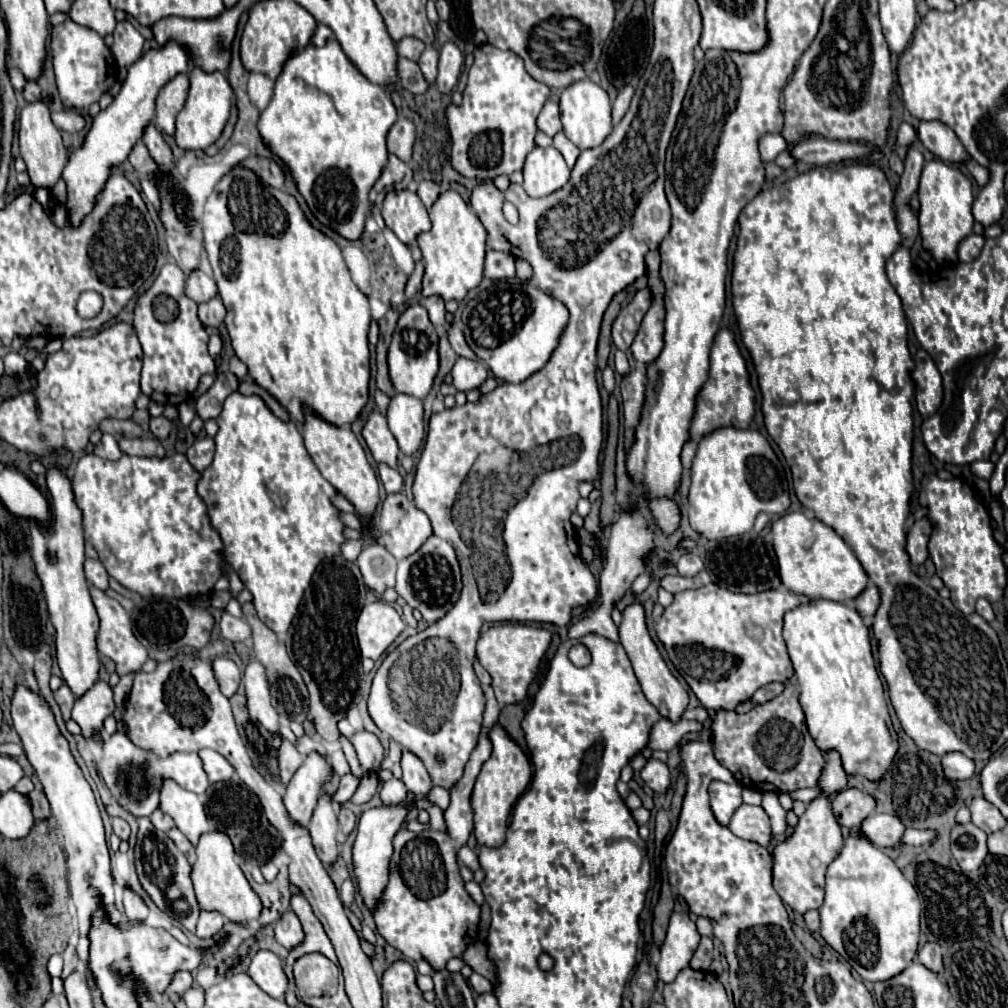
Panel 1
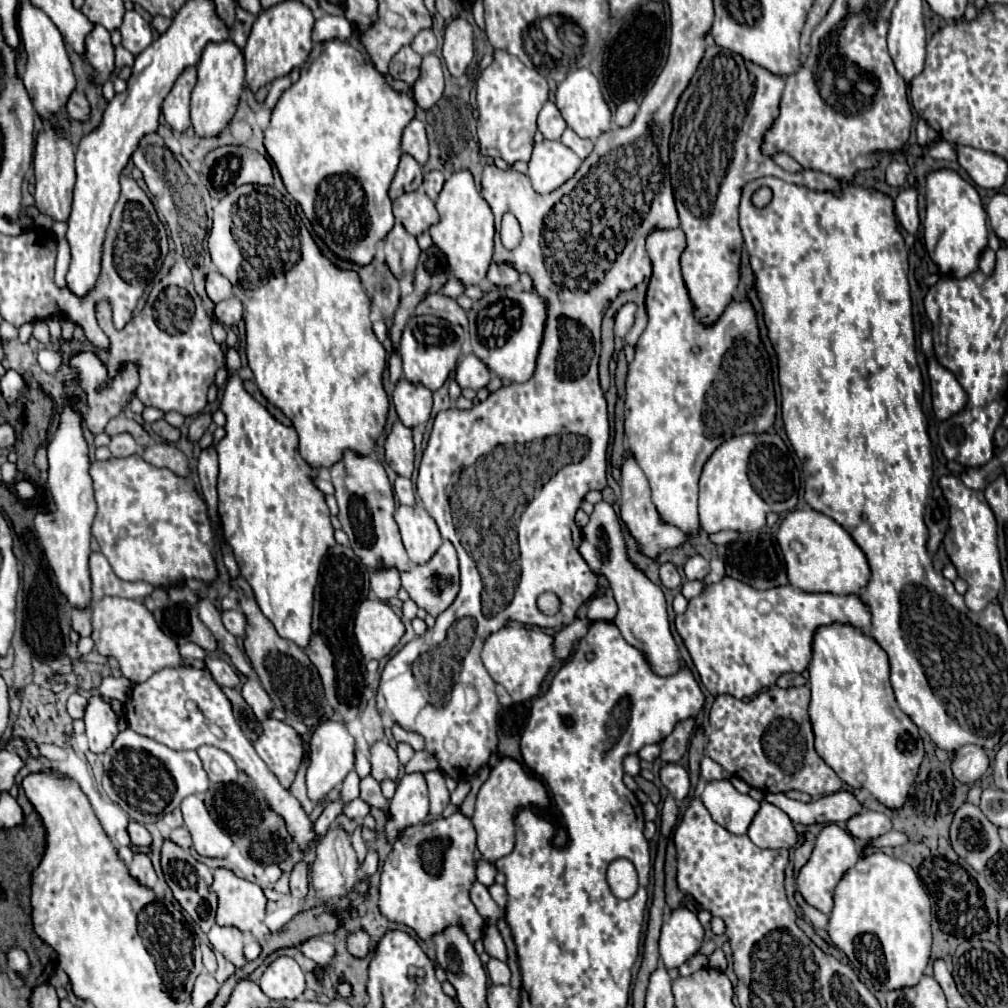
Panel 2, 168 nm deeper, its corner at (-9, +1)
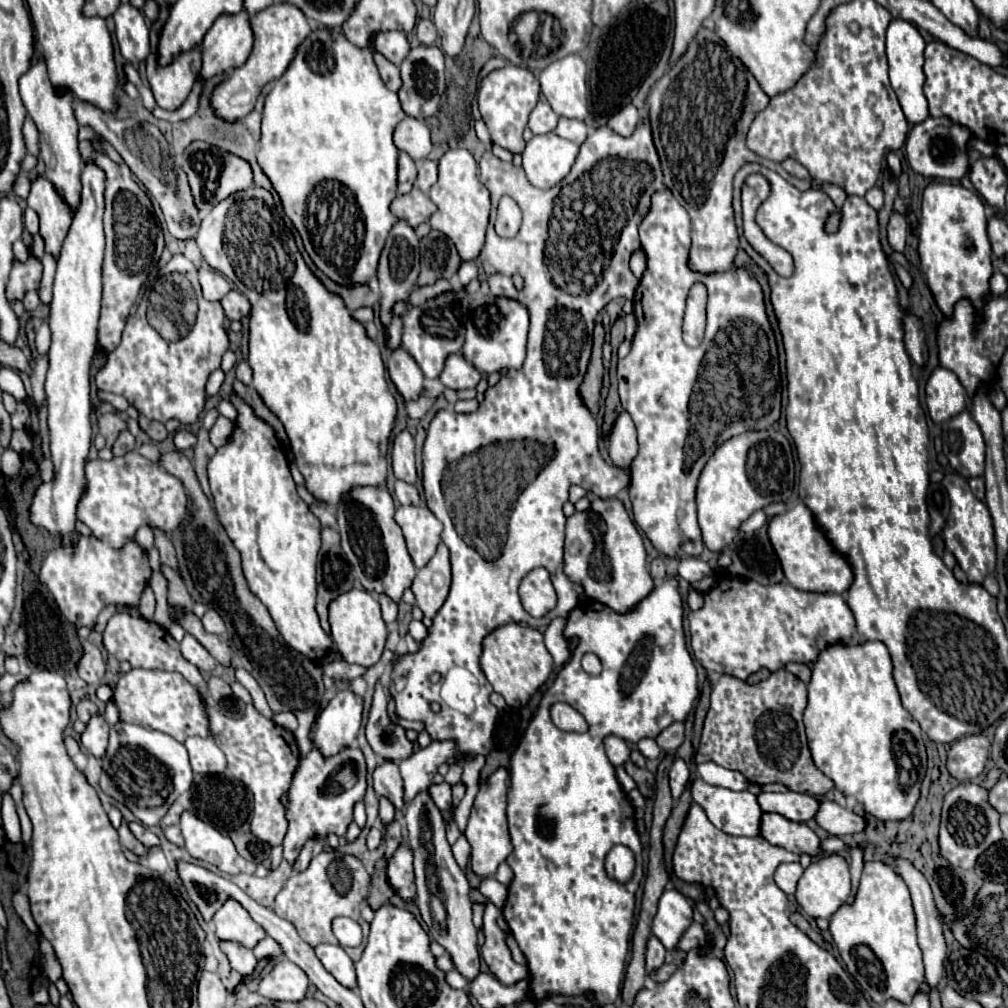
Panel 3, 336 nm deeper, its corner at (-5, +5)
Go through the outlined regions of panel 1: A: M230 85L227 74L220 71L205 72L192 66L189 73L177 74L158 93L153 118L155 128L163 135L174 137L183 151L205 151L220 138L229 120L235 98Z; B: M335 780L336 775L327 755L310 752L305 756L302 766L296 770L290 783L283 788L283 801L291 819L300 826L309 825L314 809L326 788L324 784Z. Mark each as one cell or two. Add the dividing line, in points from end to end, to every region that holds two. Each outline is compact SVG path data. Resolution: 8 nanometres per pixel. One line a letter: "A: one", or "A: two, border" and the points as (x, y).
A: two, border (189, 73), (187, 95), (175, 117), (174, 137)
B: one

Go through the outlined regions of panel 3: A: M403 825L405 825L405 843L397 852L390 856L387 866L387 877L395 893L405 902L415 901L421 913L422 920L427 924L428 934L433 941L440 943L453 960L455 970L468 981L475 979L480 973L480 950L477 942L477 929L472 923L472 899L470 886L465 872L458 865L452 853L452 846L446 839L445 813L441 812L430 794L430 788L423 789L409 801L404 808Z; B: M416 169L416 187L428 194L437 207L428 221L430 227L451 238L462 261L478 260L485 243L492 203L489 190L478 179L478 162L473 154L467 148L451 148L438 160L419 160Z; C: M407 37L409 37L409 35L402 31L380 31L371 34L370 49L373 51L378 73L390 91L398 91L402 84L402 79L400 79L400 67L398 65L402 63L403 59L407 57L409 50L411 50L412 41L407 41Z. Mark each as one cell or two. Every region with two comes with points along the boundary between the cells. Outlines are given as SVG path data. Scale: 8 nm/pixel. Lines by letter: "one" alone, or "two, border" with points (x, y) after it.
A: two, border (405, 842), (412, 854), (415, 899)
B: two, border (438, 160), (437, 180), (429, 189), (428, 194)
C: two, border (373, 52), (379, 52), (397, 65)

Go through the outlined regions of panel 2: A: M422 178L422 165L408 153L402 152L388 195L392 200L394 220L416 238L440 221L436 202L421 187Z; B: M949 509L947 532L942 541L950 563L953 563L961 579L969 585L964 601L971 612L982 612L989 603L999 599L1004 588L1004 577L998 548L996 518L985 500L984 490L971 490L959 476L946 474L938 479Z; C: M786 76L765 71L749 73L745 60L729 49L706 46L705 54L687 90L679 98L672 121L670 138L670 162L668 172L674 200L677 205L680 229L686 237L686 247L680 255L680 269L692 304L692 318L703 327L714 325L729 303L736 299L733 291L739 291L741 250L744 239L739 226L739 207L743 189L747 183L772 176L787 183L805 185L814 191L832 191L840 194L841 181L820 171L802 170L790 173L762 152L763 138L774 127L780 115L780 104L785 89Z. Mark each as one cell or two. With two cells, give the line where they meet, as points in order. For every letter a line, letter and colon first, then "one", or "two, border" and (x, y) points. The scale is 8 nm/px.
A: two, border (420, 187), (406, 191), (392, 200)
B: one
C: one

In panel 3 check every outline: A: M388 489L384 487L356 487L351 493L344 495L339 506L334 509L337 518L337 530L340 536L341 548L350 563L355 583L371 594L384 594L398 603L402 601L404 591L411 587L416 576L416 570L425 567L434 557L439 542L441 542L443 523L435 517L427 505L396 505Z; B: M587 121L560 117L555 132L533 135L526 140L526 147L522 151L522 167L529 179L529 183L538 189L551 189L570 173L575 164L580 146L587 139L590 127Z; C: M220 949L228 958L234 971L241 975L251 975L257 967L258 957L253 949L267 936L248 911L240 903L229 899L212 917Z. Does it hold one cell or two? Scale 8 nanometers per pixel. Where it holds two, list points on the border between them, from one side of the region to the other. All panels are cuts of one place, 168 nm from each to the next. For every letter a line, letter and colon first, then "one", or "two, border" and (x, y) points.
A: two, border (396, 505), (393, 517), (401, 529), (407, 552), (416, 569)
B: two, border (554, 132), (567, 138), (579, 146)
C: two, border (220, 941), (237, 942), (251, 950)

